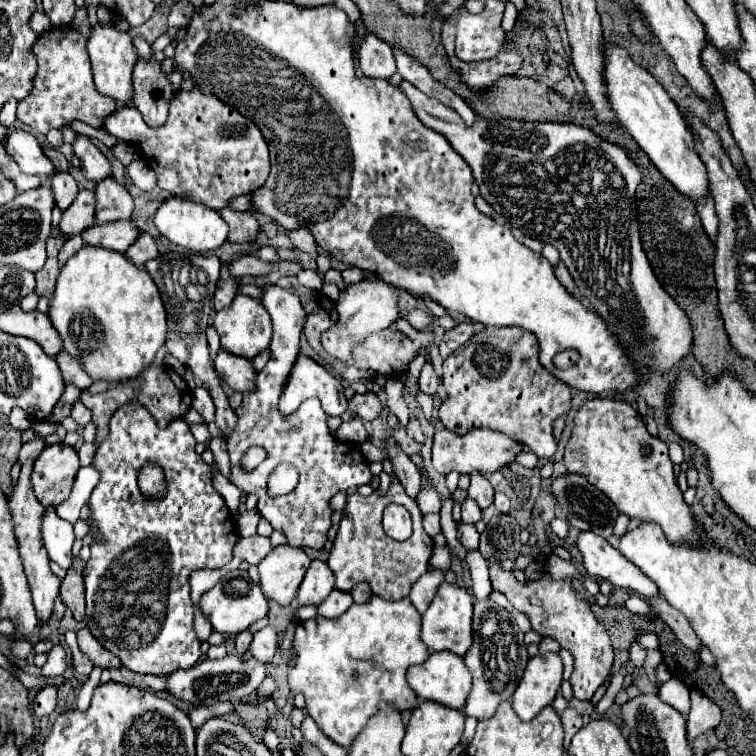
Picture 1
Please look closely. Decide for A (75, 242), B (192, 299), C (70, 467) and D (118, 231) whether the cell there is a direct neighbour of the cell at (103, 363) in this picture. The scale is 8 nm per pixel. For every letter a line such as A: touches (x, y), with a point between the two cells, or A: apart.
A: touches (72, 255)
B: touches (162, 303)
C: apart
D: touches (105, 248)

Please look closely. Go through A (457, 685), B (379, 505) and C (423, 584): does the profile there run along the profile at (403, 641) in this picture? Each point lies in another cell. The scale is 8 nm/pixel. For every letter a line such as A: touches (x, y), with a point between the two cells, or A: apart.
A: touches (406, 678)
B: touches (387, 599)
C: touches (414, 606)

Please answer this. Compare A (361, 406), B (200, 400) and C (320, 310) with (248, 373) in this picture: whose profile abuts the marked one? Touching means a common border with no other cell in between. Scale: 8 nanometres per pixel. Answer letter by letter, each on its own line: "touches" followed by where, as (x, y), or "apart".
A: apart
B: apart
C: apart

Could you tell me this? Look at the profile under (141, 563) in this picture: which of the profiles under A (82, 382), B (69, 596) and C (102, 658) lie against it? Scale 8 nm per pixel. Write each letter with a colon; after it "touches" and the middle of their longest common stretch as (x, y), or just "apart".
A: apart
B: touches (84, 591)
C: touches (102, 645)

